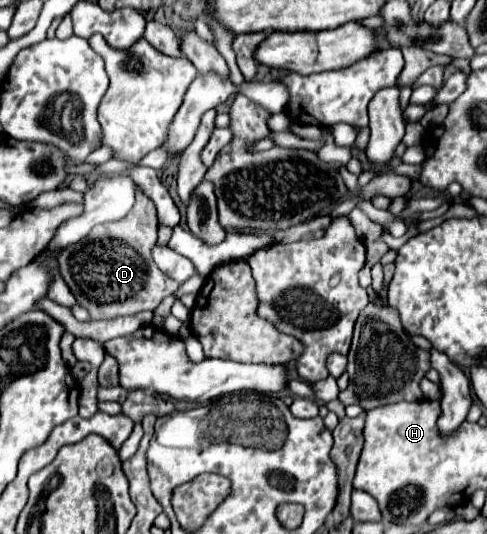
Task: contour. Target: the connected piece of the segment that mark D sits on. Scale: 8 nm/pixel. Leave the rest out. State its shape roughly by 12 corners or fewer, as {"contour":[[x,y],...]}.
{"contour":[[153,201],[59,255],[91,319],[153,311],[179,287],[151,259]]}

